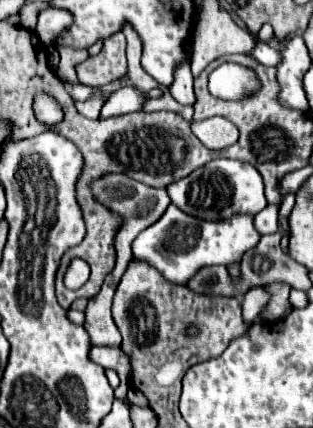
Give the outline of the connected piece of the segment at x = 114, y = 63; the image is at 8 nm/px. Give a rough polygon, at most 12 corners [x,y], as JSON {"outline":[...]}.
{"outline":[[117,32],[98,56],[76,64],[86,86],[120,80],[126,68],[126,38]]}

